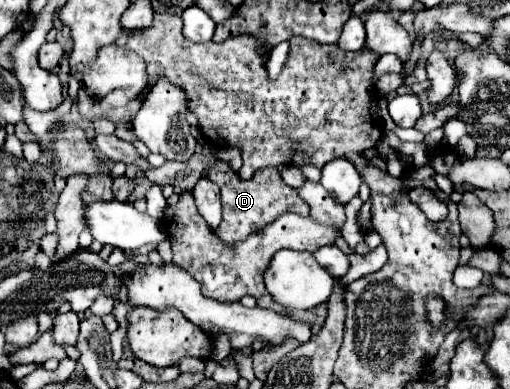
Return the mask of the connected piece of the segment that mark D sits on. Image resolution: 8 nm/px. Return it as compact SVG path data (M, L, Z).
M218 160L208 172L208 178L216 182L222 192L222 226L214 230L214 236L218 236L218 240L222 240L224 244L236 244L240 240L246 240L246 236L258 232L260 228L264 228L264 224L274 222L286 212L308 216L308 204L296 194L294 188L282 182L280 172L276 168L260 168L250 180L242 180L230 170L226 162Z

